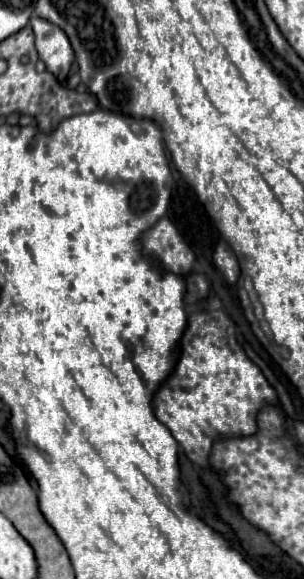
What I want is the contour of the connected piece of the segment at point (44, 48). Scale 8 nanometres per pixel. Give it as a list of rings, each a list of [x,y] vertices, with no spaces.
[[[33,17],[31,27],[35,31],[35,47],[39,59],[47,65],[49,73],[63,81],[69,75],[73,63],[73,49],[69,45],[69,39],[65,37],[65,31],[57,29],[57,25],[41,17]]]

